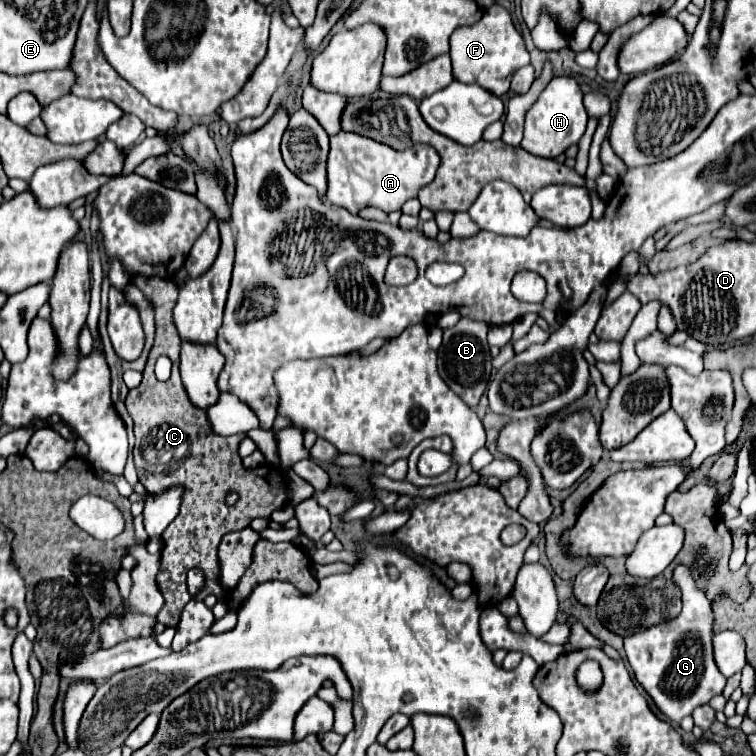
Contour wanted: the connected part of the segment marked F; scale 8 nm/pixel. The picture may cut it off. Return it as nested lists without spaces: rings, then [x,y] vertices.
[[[491,5],[483,11],[483,17],[469,27],[459,27],[451,35],[451,61],[453,75],[465,83],[477,83],[483,89],[503,95],[509,91],[509,81],[515,69],[529,65],[529,53],[521,33],[515,29],[511,15],[501,5]]]

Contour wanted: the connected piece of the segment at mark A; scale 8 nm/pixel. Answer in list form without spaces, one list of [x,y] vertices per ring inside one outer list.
[[[341,131],[331,137],[331,151],[327,161],[327,199],[335,207],[345,207],[357,215],[363,207],[379,207],[385,213],[401,209],[401,205],[417,197],[417,191],[433,181],[439,167],[439,155],[429,145],[417,145],[407,151],[395,151],[387,145],[371,141],[369,137]]]

